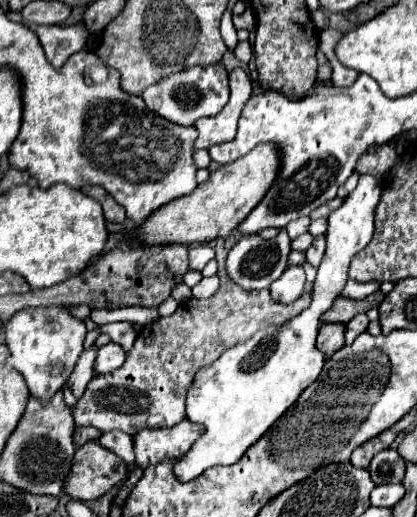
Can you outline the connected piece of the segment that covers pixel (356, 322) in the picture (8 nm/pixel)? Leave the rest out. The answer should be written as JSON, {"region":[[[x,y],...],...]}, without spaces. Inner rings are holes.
{"region":[[[358,314],[358,316],[354,316],[354,318],[346,324],[346,334],[344,334],[346,344],[352,344],[352,342],[354,342],[354,338],[356,338],[358,334],[366,332],[368,322],[370,322],[370,320],[368,320],[368,316],[366,316],[366,314]]]}

